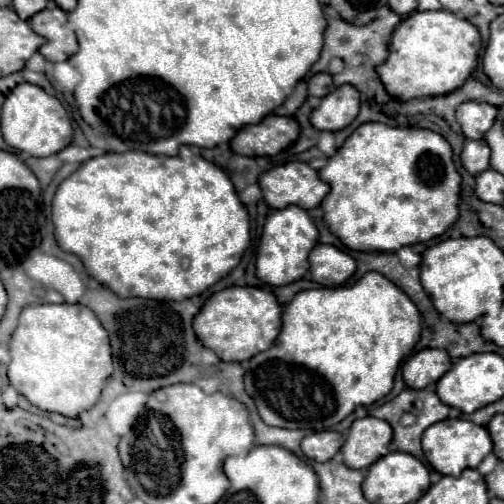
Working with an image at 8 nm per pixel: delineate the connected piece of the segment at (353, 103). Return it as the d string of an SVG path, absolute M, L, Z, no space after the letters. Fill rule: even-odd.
M341 85L321 99L321 105L311 113L311 125L319 131L341 131L345 129L359 113L359 91L353 85Z

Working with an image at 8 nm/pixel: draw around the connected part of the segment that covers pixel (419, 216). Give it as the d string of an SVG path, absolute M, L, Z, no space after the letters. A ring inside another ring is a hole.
M363 123L347 137L341 149L327 159L319 177L331 185L329 195L321 203L323 219L331 233L337 235L345 247L355 251L397 251L405 245L423 243L441 235L459 217L457 201L461 177L453 165L453 151L445 137L429 129Z

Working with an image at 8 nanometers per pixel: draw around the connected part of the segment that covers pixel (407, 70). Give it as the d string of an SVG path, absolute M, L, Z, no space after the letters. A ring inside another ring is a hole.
M415 11L403 19L389 45L387 59L377 67L385 91L401 101L435 97L455 91L477 65L481 37L475 25L451 11Z

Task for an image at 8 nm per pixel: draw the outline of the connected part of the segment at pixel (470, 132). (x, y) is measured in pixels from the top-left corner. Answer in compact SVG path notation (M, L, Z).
M467 101L457 107L457 121L467 139L481 139L485 131L489 131L489 127L493 125L495 115L497 115L497 107L489 103Z

